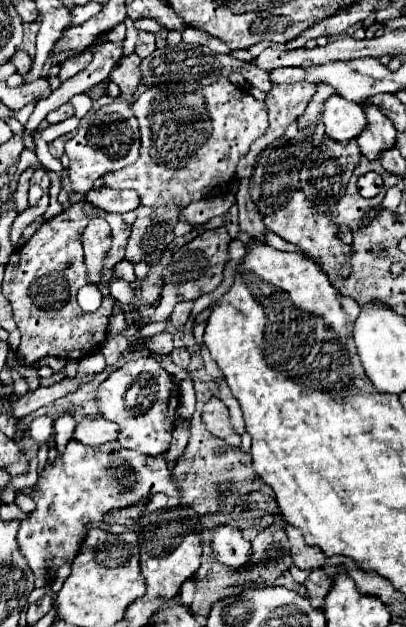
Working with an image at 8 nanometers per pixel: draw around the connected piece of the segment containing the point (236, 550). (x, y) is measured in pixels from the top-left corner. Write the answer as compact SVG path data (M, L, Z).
M215 526L209 530L209 534L211 534L211 550L217 562L229 568L241 568L249 562L251 544L241 536L239 528Z

